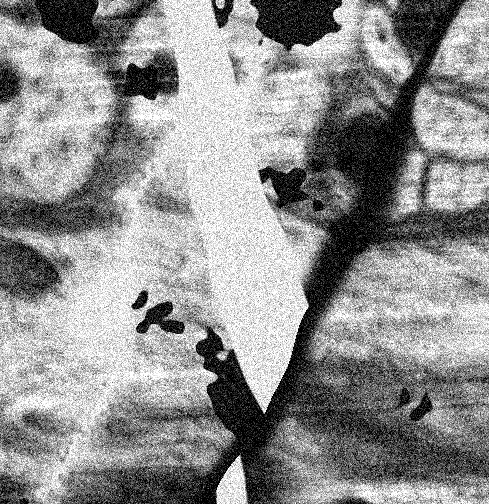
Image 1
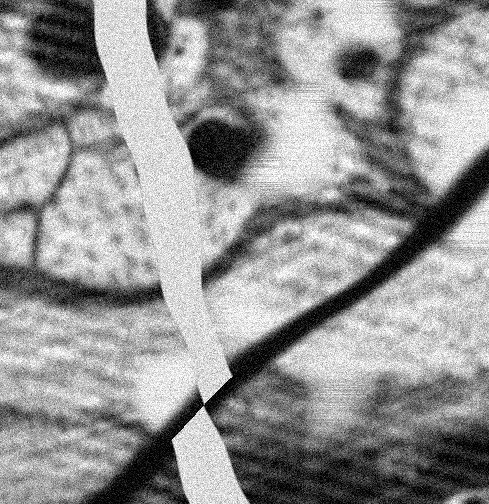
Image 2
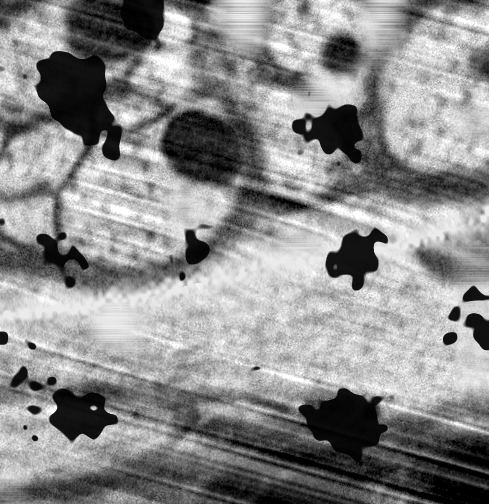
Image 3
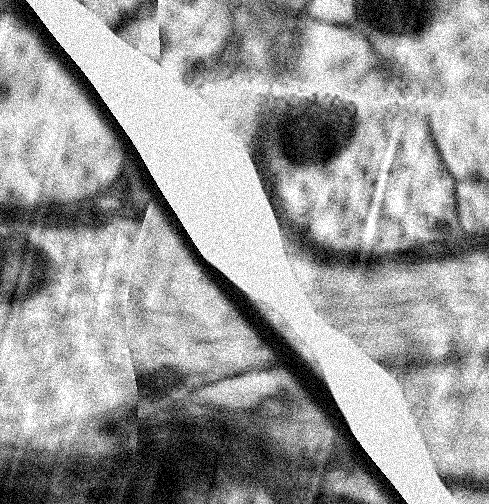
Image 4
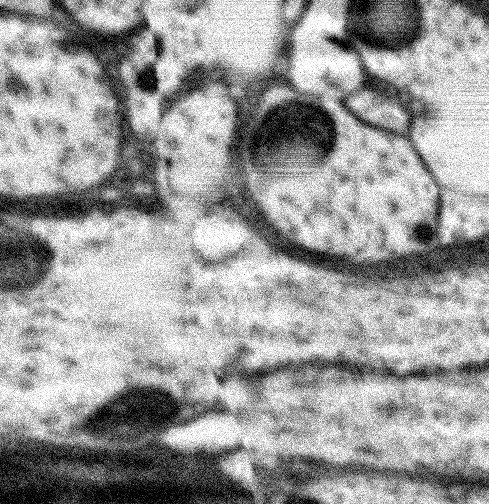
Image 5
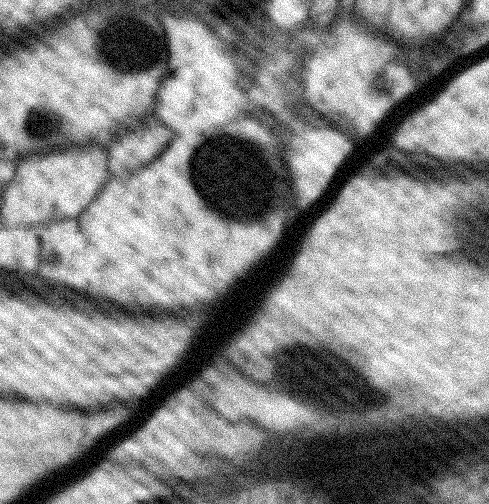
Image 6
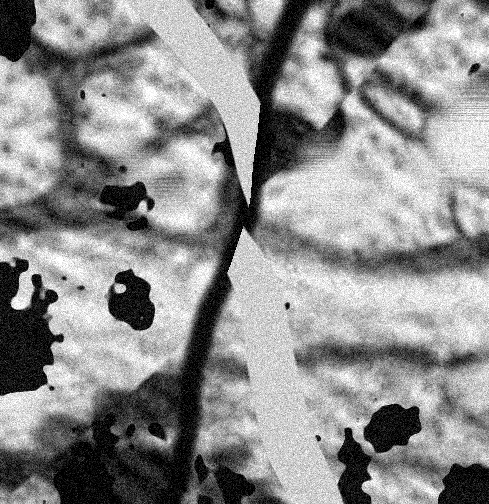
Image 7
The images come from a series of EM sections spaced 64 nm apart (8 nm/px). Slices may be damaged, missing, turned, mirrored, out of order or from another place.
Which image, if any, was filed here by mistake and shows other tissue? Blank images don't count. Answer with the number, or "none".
none

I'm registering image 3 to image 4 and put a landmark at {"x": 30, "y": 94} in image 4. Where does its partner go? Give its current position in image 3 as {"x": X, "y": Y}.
{"x": 461, "y": 70}

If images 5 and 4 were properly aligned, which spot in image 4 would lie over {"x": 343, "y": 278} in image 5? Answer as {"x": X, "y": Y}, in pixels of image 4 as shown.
{"x": 357, "y": 275}

